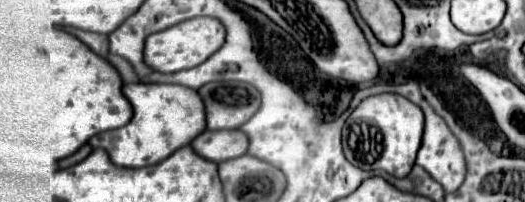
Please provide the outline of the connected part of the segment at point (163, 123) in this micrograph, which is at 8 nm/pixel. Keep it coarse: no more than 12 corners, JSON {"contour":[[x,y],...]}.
{"contour":[[127,84],[129,124],[89,140],[127,168],[153,166],[205,130],[197,90]]}

